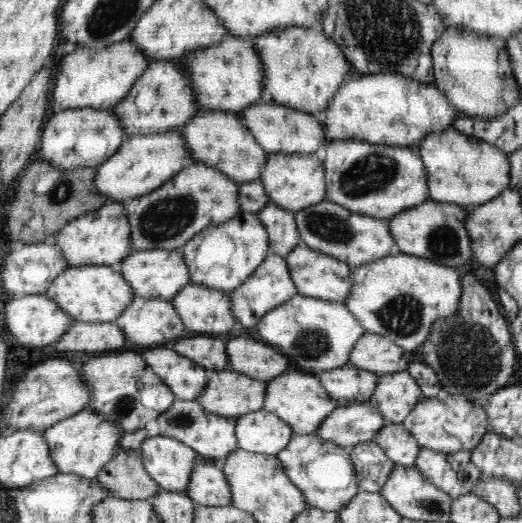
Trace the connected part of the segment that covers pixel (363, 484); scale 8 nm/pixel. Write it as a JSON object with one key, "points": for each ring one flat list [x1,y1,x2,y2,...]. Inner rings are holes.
{"points":[[373,440,355,445,348,449,348,454,354,465,359,491,379,493,396,464]]}

